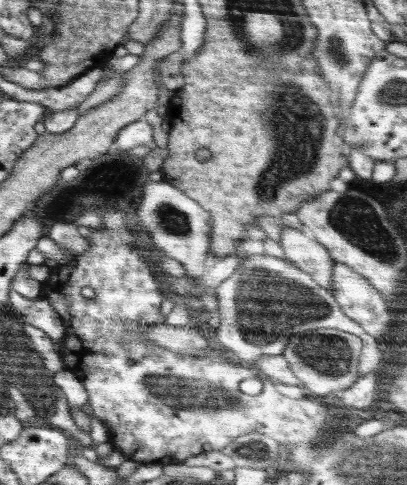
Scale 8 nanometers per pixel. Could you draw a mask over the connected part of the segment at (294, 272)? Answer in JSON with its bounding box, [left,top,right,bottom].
[215,255,366,363]

